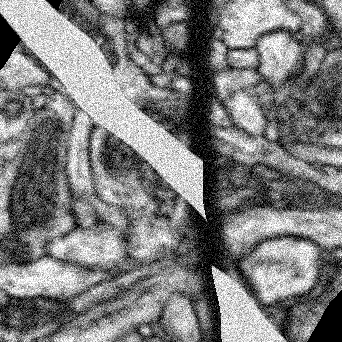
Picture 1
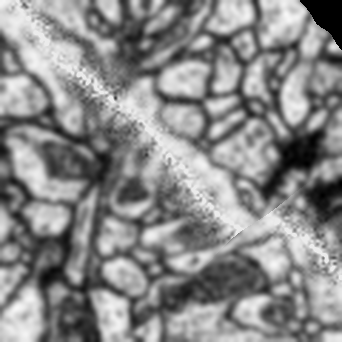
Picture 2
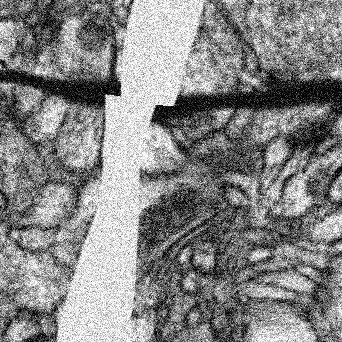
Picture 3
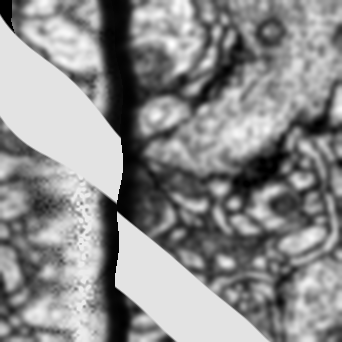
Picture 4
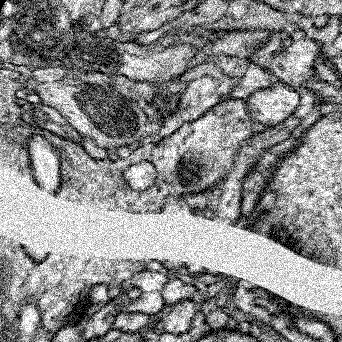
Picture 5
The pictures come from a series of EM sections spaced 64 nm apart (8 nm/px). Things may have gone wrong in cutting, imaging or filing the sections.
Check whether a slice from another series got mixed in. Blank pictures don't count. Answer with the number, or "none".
none

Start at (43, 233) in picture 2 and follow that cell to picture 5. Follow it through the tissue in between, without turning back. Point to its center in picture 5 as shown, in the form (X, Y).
(270, 106)

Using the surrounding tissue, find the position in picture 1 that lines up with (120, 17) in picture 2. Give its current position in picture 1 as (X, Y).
(322, 153)

